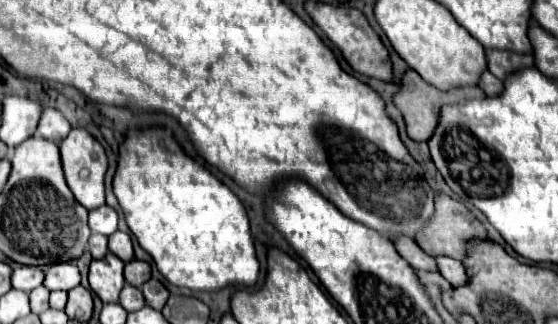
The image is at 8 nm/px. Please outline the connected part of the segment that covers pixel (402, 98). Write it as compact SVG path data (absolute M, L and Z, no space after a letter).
M408 69L402 77L402 85L400 85L400 91L394 95L394 105L396 109L402 113L404 117L404 123L406 123L406 133L410 139L414 141L426 141L430 139L434 127L436 127L436 121L438 121L438 111L442 105L446 103L458 103L462 99L482 99L484 93L478 89L478 87L458 87L458 89L450 89L450 91L438 91L436 87L424 83L424 79Z

